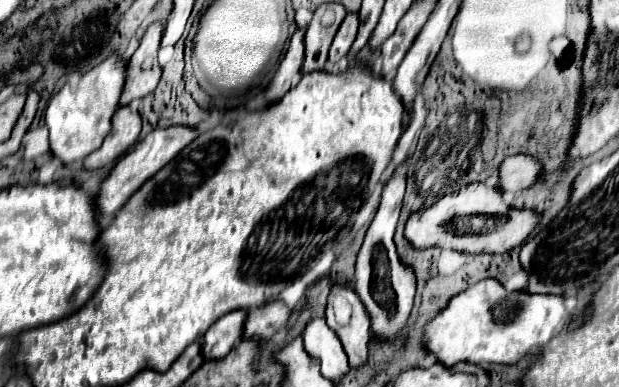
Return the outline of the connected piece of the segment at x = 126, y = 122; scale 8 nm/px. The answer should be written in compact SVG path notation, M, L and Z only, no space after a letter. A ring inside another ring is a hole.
M127 106L117 108L111 118L109 136L103 140L99 150L95 150L91 156L83 160L83 168L97 170L111 164L137 142L139 132L141 132L141 116L137 112L131 112Z

